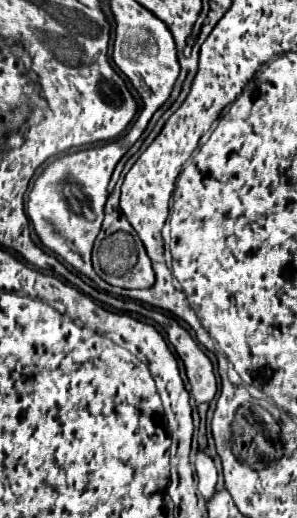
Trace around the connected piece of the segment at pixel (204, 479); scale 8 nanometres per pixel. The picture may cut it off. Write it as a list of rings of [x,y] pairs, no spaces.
[[[199,450],[195,456],[195,470],[199,476],[199,492],[203,494],[203,498],[209,498],[215,492],[215,484],[217,484],[217,470],[213,464],[213,458]]]

